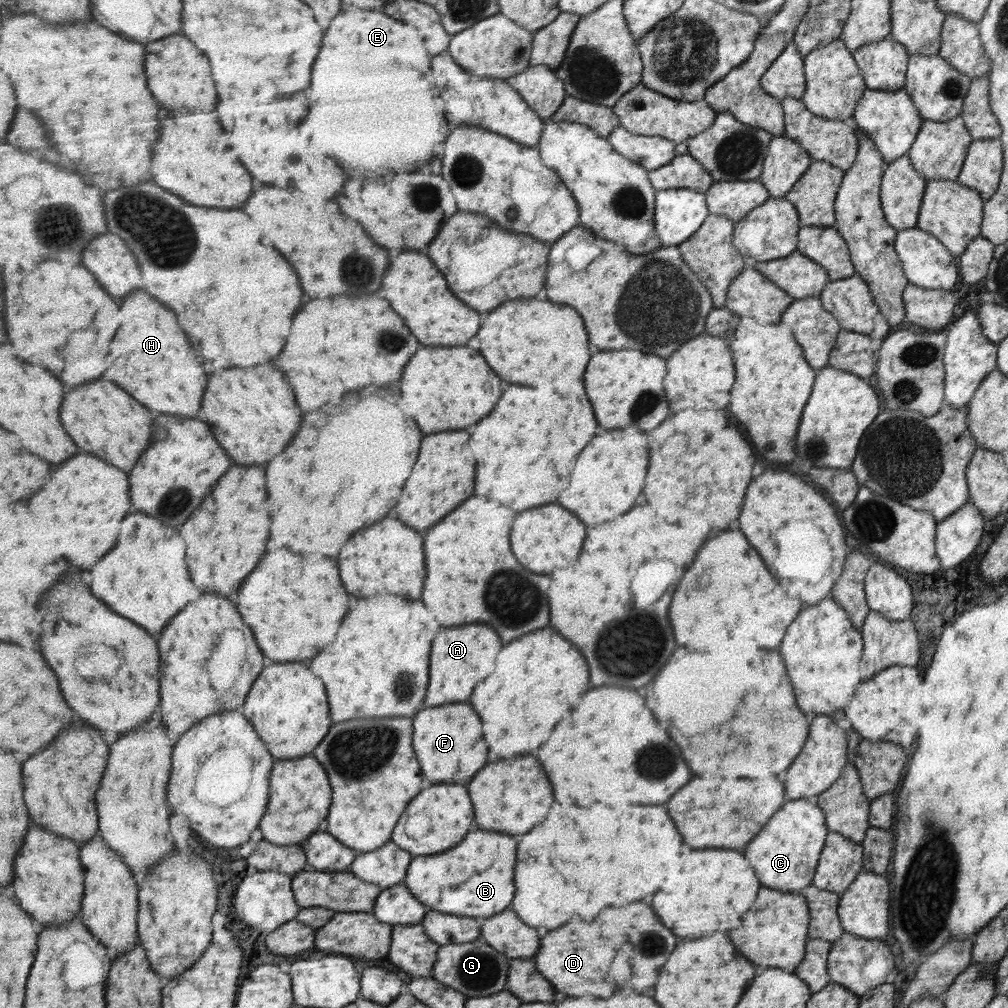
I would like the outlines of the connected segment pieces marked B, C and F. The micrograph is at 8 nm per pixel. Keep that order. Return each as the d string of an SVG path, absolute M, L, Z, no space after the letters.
M473 828L452 849L434 855L414 855L403 884L433 910L475 916L482 921L503 912L515 898L517 846L519 842L513 836Z
M787 799L745 848L759 882L781 892L798 893L811 885L815 867L828 833L825 817L813 799Z
M463 701L461 704L425 707L414 716L415 750L421 758L425 776L437 782L457 782L467 784L471 778L487 764L489 748L483 734L483 722L473 703Z

